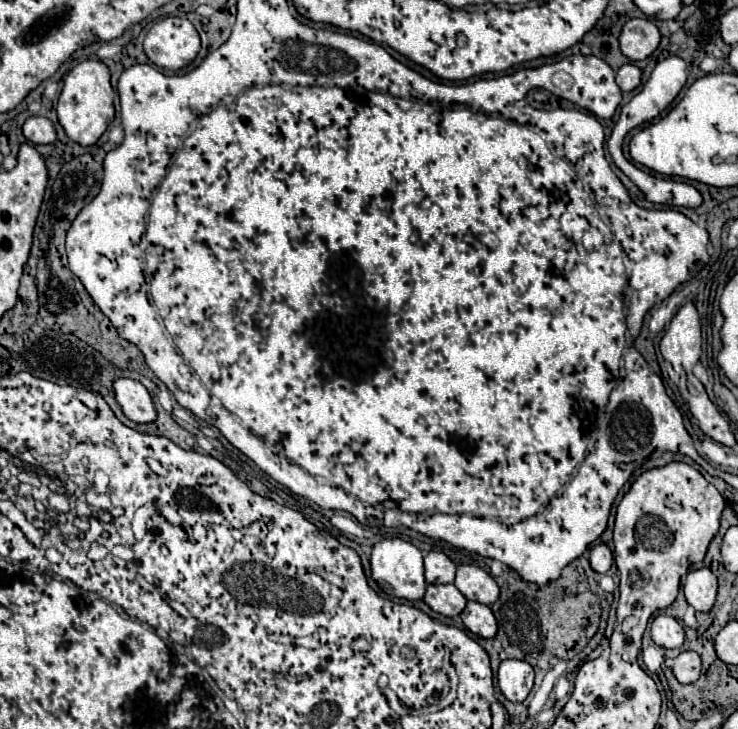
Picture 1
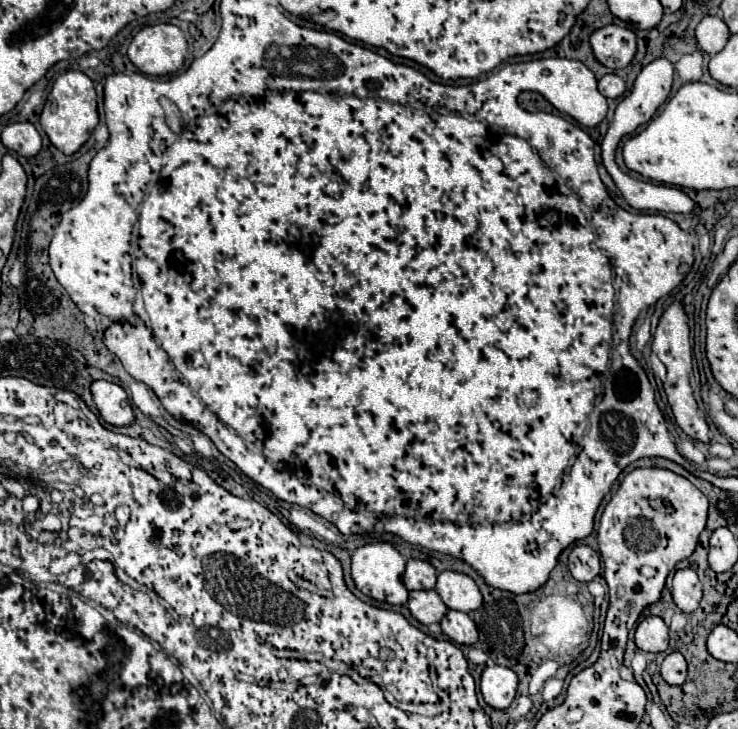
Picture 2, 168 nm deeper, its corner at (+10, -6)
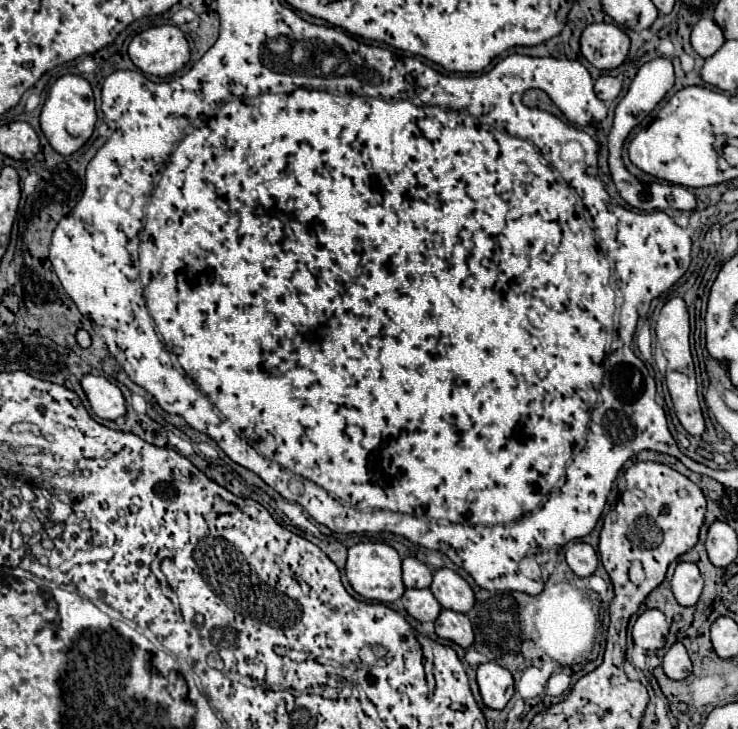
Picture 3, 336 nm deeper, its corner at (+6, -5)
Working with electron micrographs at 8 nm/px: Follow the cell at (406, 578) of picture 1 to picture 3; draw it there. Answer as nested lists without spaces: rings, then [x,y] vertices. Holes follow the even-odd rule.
[[[357,543],[357,545],[349,547],[347,563],[345,563],[345,575],[347,575],[353,591],[359,593],[361,597],[369,599],[369,601],[393,603],[405,591],[405,585],[401,579],[399,553],[385,543]]]

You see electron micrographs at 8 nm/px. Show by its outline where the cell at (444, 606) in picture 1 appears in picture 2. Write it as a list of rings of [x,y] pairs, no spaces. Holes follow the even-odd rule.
[[[419,590],[409,594],[407,602],[411,614],[421,622],[421,624],[433,624],[441,622],[441,618],[447,614],[447,606],[443,604],[441,596],[435,590]]]

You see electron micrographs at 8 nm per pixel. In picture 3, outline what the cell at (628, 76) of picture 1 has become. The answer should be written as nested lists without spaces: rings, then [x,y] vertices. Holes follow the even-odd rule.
[[[601,75],[595,81],[595,95],[601,101],[613,101],[621,91],[621,79],[619,77],[611,77],[611,75]]]

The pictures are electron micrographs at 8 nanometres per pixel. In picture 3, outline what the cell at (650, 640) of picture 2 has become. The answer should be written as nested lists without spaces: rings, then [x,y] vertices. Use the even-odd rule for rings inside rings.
[[[659,609],[643,611],[633,625],[633,641],[641,649],[661,649],[665,645],[665,637],[669,633],[669,623]]]

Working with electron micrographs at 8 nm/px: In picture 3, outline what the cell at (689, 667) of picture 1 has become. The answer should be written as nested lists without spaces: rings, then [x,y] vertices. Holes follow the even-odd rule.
[[[675,643],[663,657],[663,671],[671,679],[687,679],[691,675],[691,659],[681,643]]]

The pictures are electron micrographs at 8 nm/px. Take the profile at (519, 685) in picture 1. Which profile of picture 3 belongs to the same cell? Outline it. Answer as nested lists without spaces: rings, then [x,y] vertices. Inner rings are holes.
[[[497,663],[479,665],[477,685],[481,699],[489,709],[503,709],[513,695],[513,675]]]

